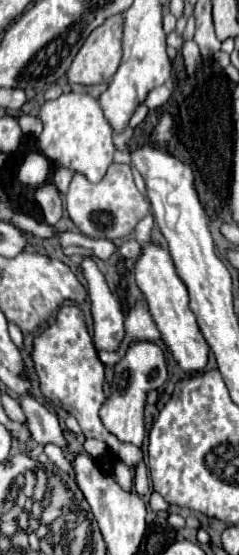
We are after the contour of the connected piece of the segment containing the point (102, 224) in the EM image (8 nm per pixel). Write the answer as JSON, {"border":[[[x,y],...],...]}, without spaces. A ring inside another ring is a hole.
{"border":[[[113,163],[107,169],[107,175],[101,179],[101,183],[91,183],[85,175],[75,173],[67,191],[67,211],[69,211],[71,221],[77,225],[77,229],[83,235],[93,237],[93,239],[127,237],[135,229],[135,225],[149,213],[149,209],[151,209],[149,201],[135,187],[131,167],[121,165],[121,163]]]}

